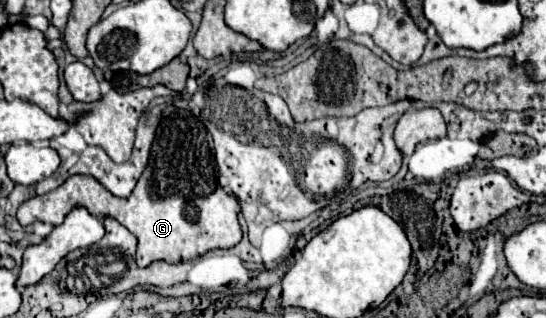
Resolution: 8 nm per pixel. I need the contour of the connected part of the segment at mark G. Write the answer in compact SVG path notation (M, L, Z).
M166 105L160 115L148 167L140 175L130 197L122 199L112 195L92 175L70 175L58 189L24 201L16 217L20 225L30 225L34 221L60 225L76 205L86 207L96 217L114 217L134 233L138 239L136 263L140 267L148 267L158 259L168 263L196 259L212 249L230 249L242 239L238 199L218 185L212 135L202 119L174 105Z

